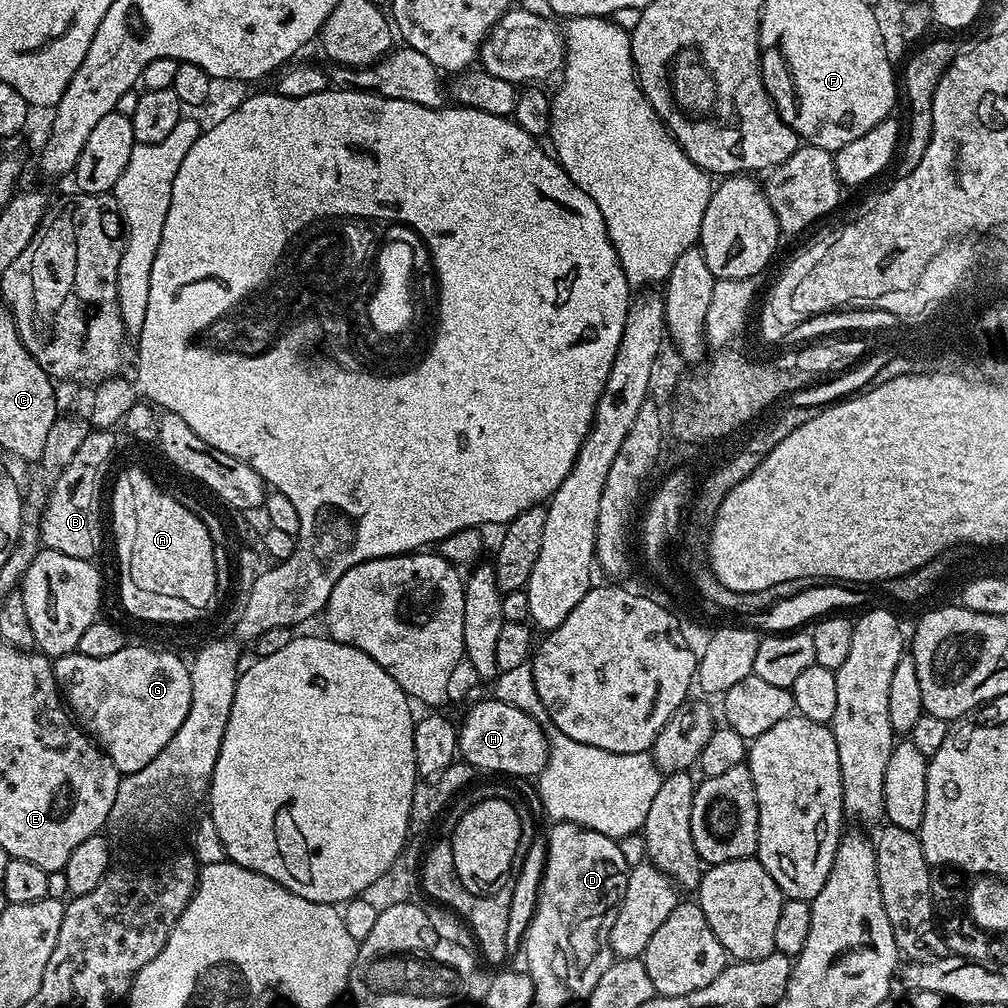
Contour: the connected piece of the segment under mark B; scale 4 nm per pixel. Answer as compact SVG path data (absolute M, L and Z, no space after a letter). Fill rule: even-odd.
M89 431L87 438L78 446L78 454L70 458L70 464L48 495L44 512L40 515L40 543L58 554L70 554L70 558L92 560L100 548L100 500L96 491L100 488L100 475L116 448L115 431Z

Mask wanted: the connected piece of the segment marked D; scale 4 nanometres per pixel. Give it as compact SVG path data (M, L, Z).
M556 822L551 827L552 833L546 836L547 860L544 863L536 912L525 930L522 943L522 957L528 963L526 971L532 977L532 983L536 986L536 1000L540 1002L556 1000L559 996L564 1000L572 1000L575 996L587 998L590 990L594 990L594 982L602 978L606 963L605 924L619 899L624 896L630 871L630 863L613 837L598 834L581 824Z

